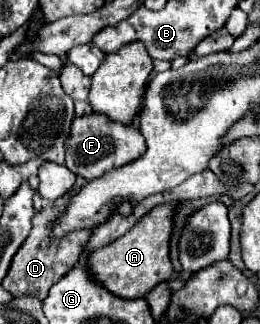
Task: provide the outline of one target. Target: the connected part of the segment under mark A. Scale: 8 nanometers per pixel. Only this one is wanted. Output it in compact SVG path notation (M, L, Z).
M179 202L155 206L143 218L139 218L137 224L125 236L121 236L119 240L111 242L105 248L95 250L87 262L93 276L103 286L107 286L107 290L123 298L143 298L157 284L167 282L173 276L173 264L169 258L169 242L171 242L173 218L175 218L177 206Z

